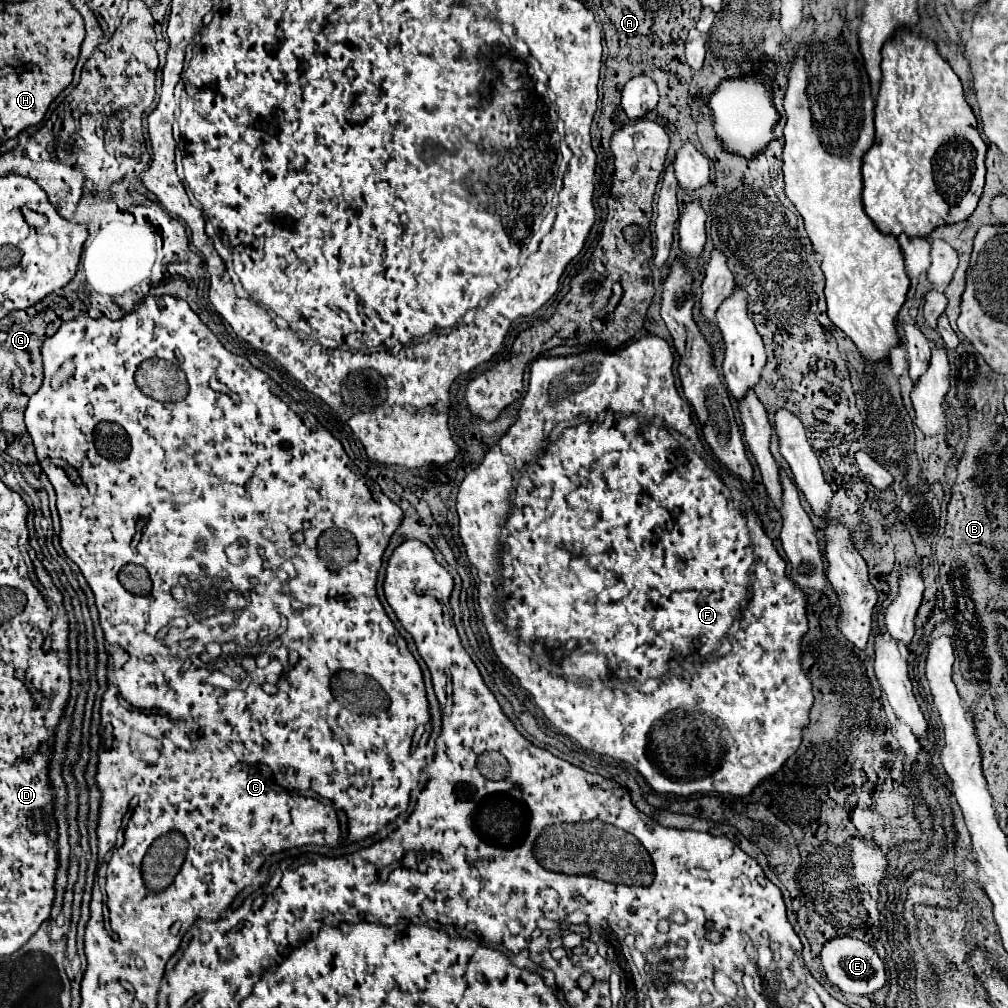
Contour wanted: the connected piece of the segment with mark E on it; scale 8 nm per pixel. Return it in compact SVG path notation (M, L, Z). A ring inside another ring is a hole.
M833 937L829 941L825 941L823 949L821 949L821 965L825 969L827 979L837 985L843 993L853 993L853 995L869 995L875 993L877 989L881 989L887 981L885 977L885 967L883 961L879 959L877 951L853 937Z

